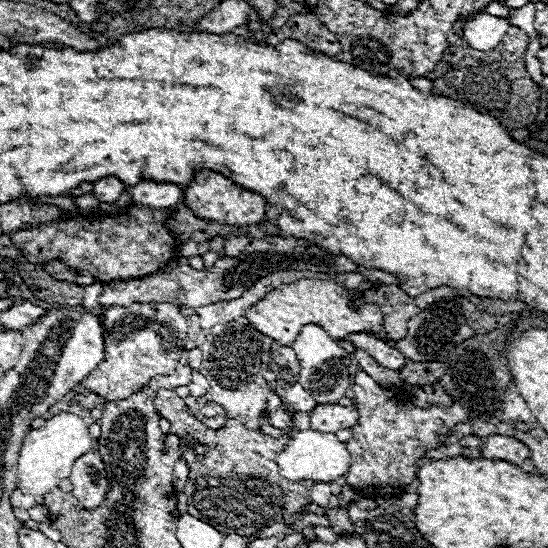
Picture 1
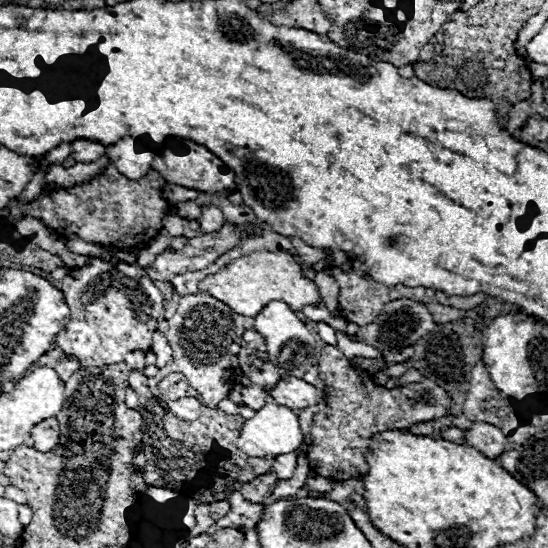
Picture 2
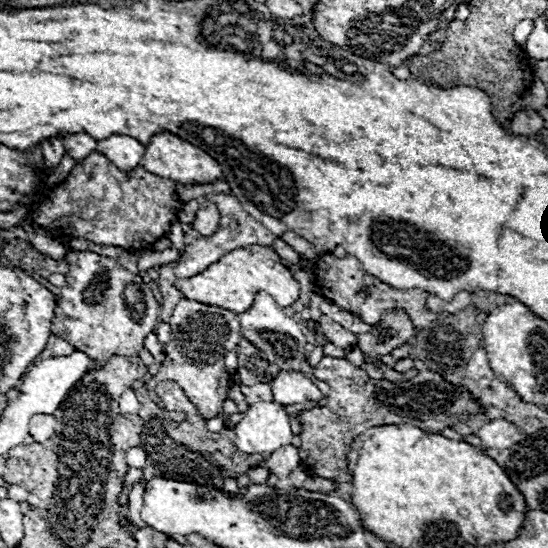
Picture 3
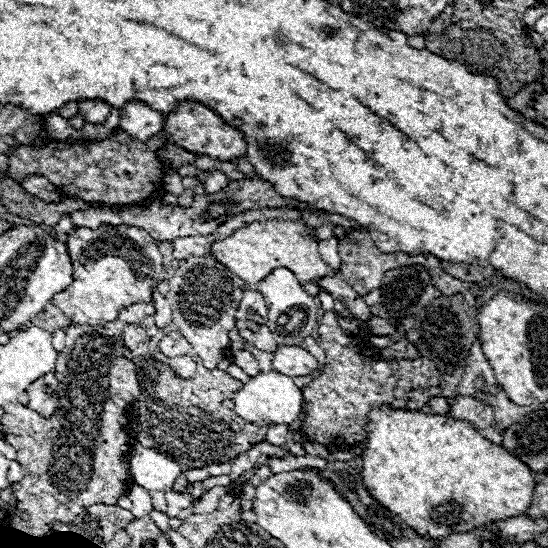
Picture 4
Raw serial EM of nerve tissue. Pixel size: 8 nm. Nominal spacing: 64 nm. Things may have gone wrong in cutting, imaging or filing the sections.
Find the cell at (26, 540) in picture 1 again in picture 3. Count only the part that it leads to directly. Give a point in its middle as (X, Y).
(9, 518)

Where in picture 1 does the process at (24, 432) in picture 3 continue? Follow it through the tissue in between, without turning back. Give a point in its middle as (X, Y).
(48, 454)

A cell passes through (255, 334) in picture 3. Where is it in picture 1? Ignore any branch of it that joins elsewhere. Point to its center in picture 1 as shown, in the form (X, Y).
(326, 370)

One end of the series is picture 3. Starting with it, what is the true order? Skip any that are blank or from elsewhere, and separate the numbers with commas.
3, 2, 4, 1

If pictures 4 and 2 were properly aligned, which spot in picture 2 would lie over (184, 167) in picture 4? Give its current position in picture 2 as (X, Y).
(181, 205)

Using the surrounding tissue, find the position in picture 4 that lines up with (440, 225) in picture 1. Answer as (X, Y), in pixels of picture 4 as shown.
(423, 183)

